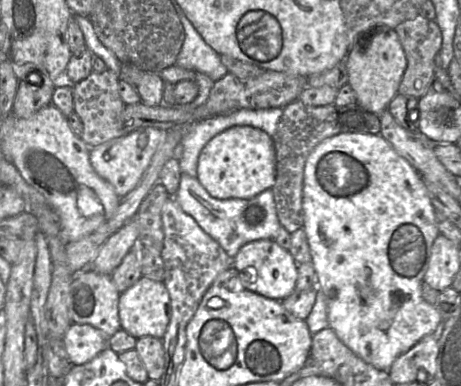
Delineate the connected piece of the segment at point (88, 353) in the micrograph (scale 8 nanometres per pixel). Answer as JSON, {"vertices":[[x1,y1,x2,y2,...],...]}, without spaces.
{"vertices":[[71,324,63,336,66,352,73,365,96,357,108,346,108,337,89,324]]}

